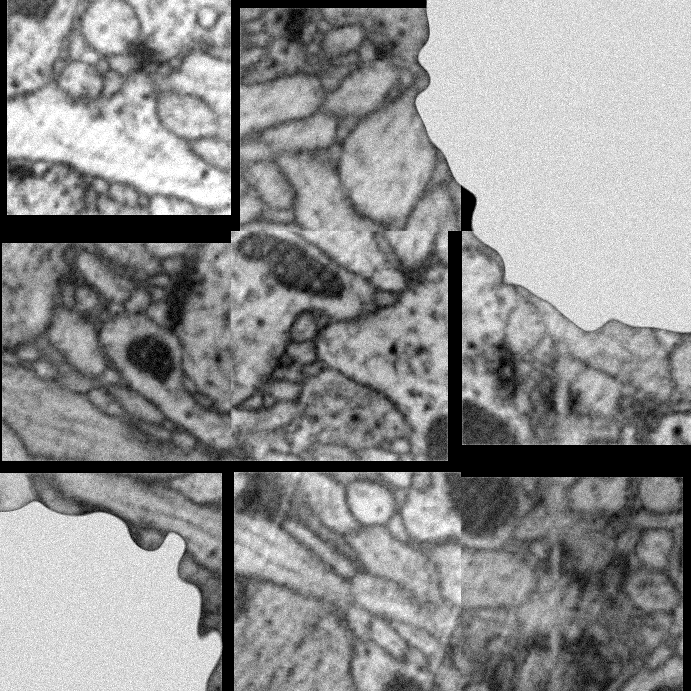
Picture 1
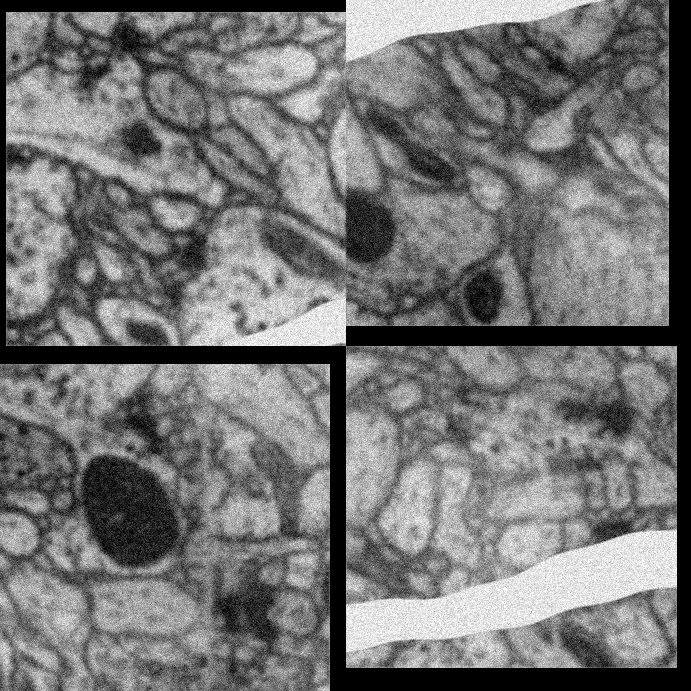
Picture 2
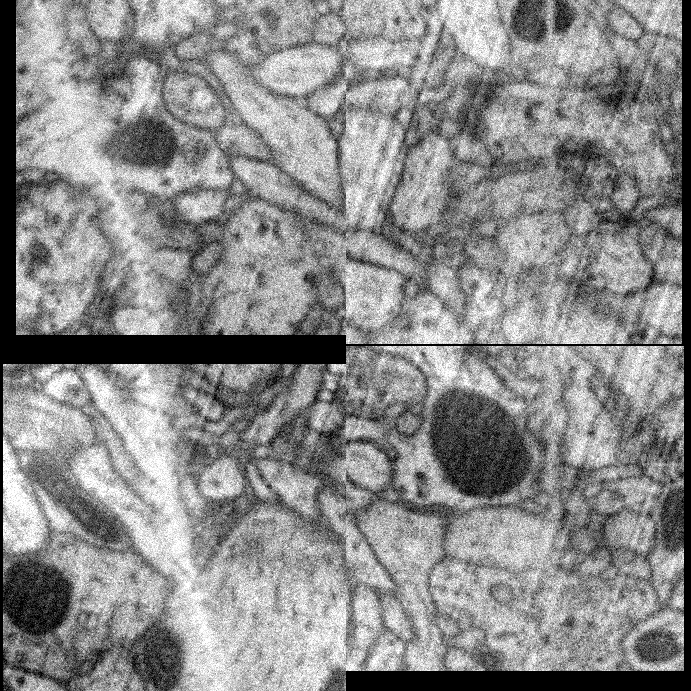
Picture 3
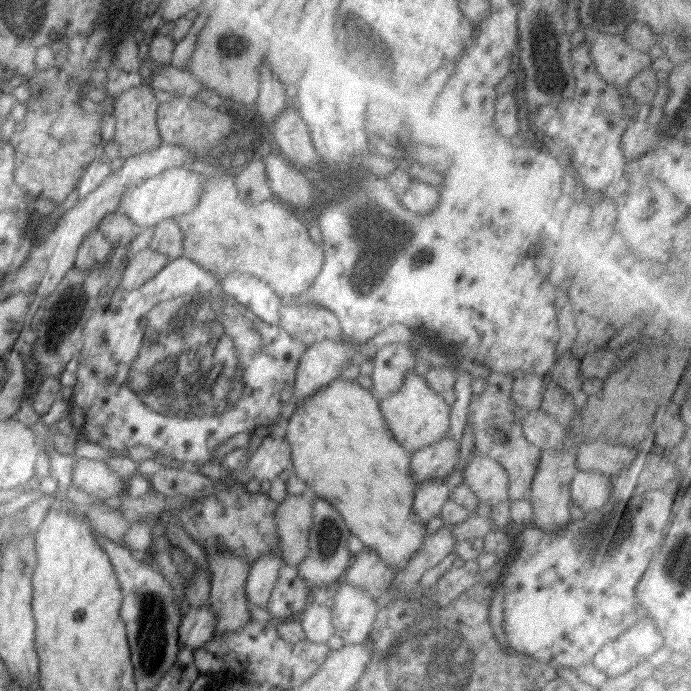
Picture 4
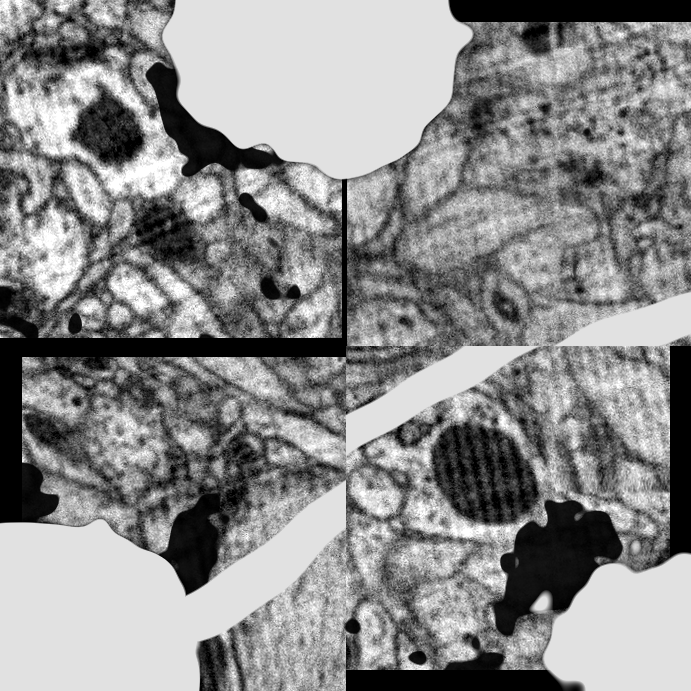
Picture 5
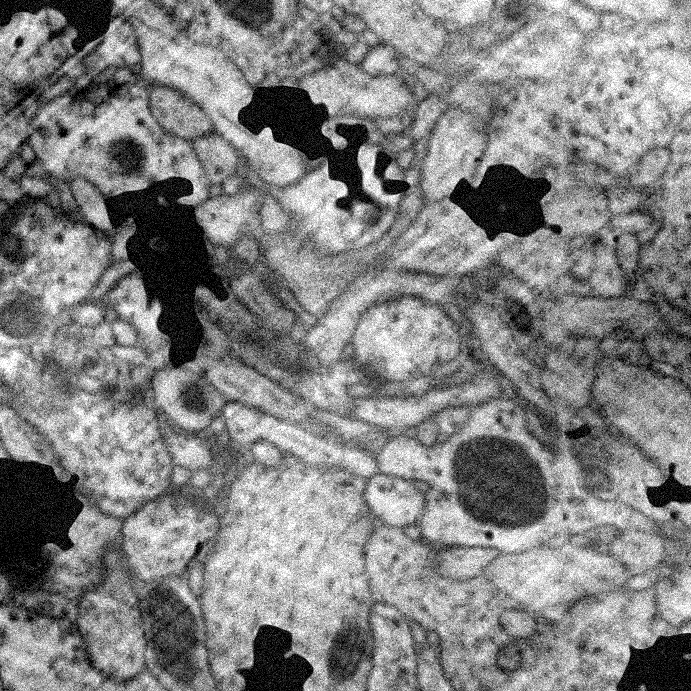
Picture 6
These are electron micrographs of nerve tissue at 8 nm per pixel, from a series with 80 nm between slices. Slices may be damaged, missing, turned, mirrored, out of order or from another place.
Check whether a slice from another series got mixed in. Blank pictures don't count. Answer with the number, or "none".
4

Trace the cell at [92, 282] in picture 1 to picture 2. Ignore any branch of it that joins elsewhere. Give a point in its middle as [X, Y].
[114, 266]

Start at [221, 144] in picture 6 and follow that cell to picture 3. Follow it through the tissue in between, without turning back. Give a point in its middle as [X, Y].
[233, 139]

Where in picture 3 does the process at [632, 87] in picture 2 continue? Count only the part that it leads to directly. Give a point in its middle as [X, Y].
[323, 417]

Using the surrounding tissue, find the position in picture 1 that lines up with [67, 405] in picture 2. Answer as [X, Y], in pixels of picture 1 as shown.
[409, 364]

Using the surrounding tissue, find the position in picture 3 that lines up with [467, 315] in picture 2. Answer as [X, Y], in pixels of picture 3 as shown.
[143, 683]

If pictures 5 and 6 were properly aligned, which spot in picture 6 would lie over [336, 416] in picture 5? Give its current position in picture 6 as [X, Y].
[322, 420]

